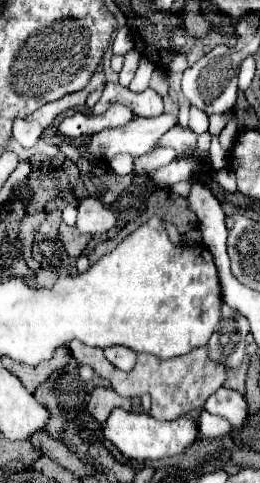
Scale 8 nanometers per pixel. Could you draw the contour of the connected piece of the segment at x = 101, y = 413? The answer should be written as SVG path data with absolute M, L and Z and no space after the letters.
M97 387L91 395L89 395L89 405L87 411L89 415L99 421L105 423L107 415L111 413L111 409L115 407L123 407L123 409L131 409L131 401L117 395L113 389L105 389L105 387Z

